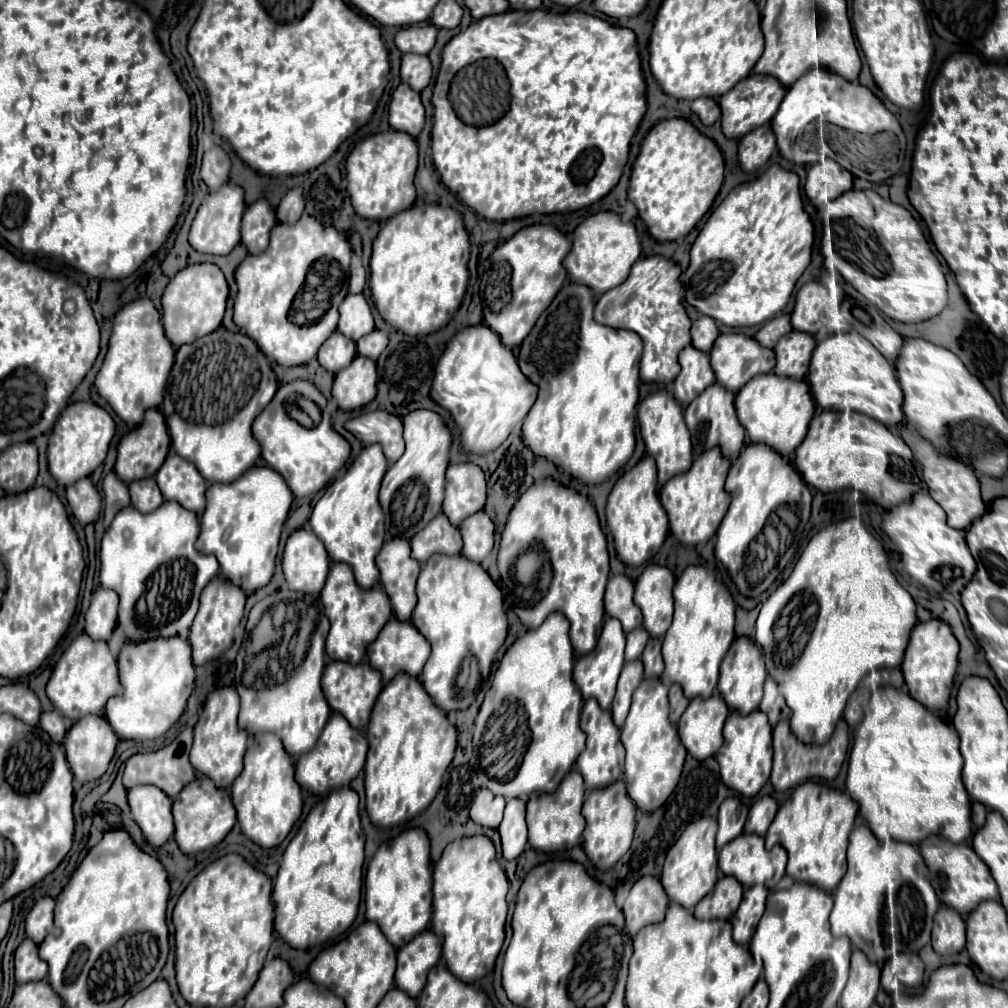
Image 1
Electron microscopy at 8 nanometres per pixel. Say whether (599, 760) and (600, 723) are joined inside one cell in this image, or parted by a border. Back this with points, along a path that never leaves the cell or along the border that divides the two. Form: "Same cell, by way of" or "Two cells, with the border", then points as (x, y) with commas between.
Same cell, by way of (599, 748)

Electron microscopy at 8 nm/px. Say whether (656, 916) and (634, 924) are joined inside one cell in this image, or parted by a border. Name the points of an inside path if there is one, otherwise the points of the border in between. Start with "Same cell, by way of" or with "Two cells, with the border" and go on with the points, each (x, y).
Same cell, by way of (645, 920)

